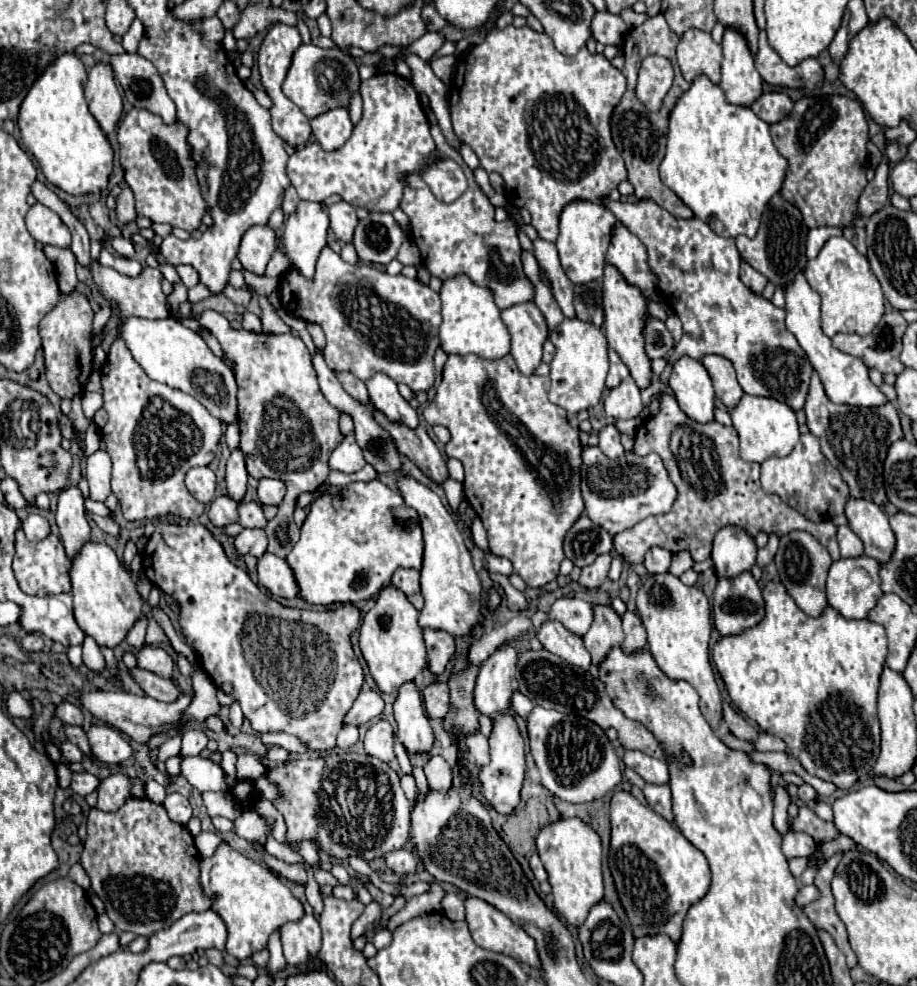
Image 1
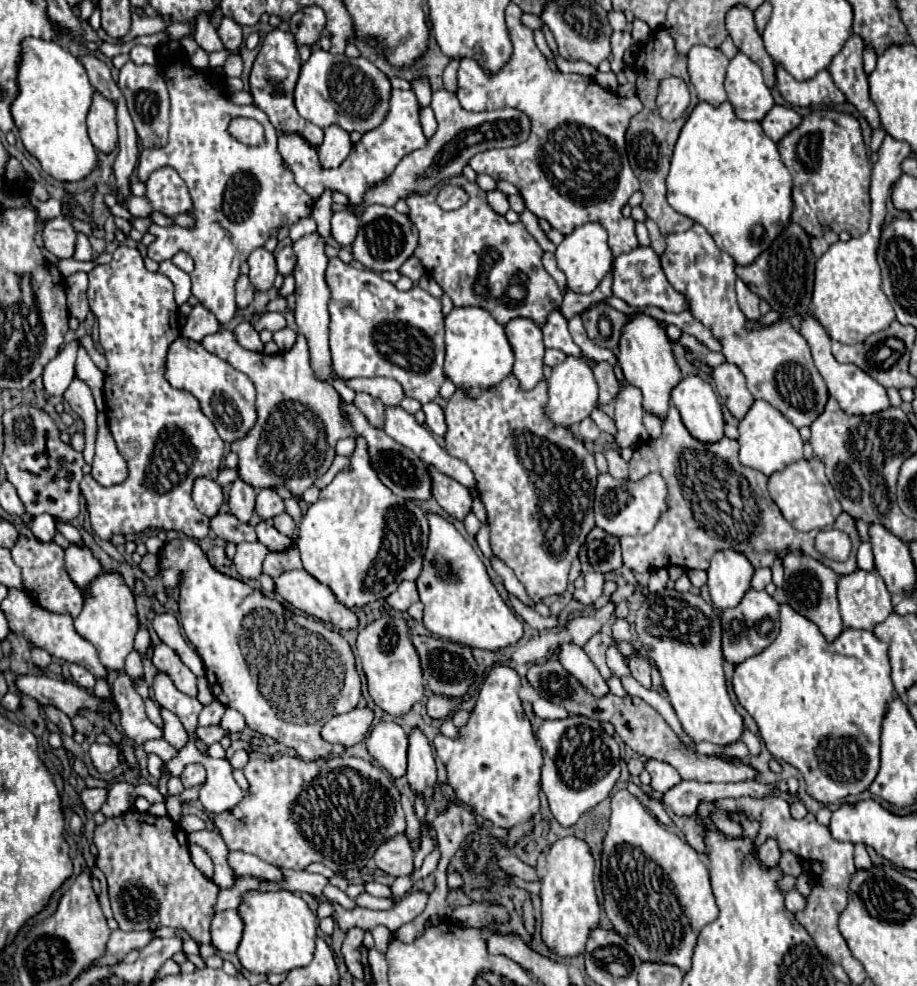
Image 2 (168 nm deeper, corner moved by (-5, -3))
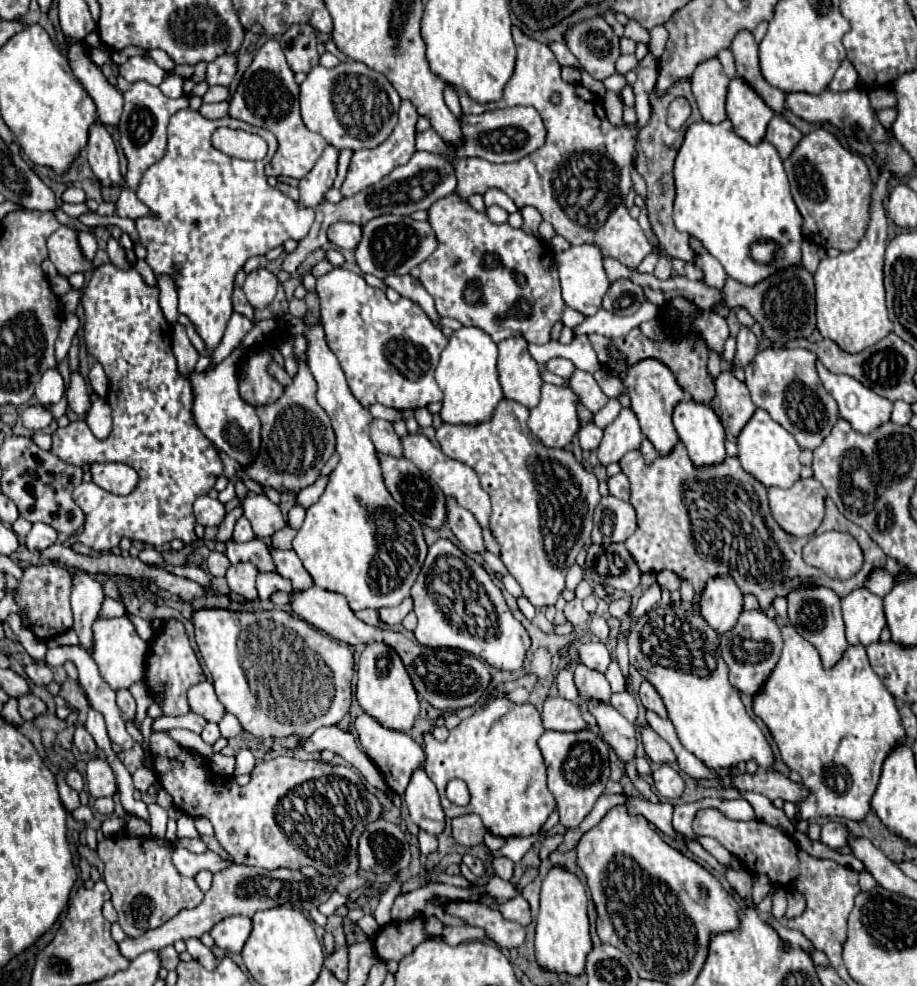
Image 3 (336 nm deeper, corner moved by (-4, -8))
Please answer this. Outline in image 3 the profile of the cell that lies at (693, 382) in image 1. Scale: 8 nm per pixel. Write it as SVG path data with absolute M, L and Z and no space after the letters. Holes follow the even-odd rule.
M686 397L674 407L674 427L694 465L724 461L724 427L710 405Z

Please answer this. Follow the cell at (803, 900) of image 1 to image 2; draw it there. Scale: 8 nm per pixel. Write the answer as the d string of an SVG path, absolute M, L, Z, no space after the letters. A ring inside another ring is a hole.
M793 888L791 892L787 892L787 896L785 896L785 908L789 910L789 912L799 912L799 910L803 910L803 906L805 906L805 898Z

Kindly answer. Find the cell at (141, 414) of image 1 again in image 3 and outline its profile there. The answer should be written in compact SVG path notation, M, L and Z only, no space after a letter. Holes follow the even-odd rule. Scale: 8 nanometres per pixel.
M114 263L100 265L92 279L88 281L84 295L82 295L82 309L84 309L84 341L88 353L92 353L104 367L106 377L110 381L108 389L108 403L112 407L112 433L108 439L96 439L83 419L70 423L68 427L60 427L54 431L52 439L52 453L58 455L66 463L106 463L118 461L130 465L138 475L138 487L122 497L100 489L94 483L82 483L74 489L74 501L84 511L86 523L78 541L92 547L94 551L110 551L120 545L122 537L132 541L142 541L152 547L160 547L172 539L180 539L184 545L196 541L196 519L192 511L192 503L198 495L206 495L216 479L222 475L222 459L218 449L210 443L210 439L198 429L192 417L192 389L190 381L178 373L176 357L172 353L172 325L166 321L160 303L160 289L156 285L148 285L140 273L130 269L120 269Z

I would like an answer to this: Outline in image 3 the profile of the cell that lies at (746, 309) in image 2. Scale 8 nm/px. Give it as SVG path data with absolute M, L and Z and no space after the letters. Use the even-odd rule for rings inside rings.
M742 327L740 333L738 333L738 337L736 337L736 341L738 341L738 349L736 349L736 357L734 357L732 363L738 365L738 367L744 367L758 353L758 339L750 331L750 327Z

